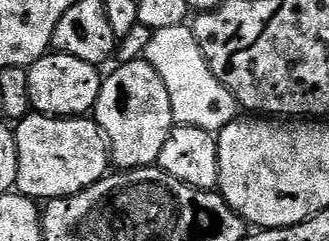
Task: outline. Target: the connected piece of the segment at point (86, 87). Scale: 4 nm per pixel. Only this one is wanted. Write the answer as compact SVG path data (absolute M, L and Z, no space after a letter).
M57 52L43 54L40 60L28 67L26 75L31 107L50 118L81 118L89 115L100 96L103 80L99 67L76 60L76 56Z

